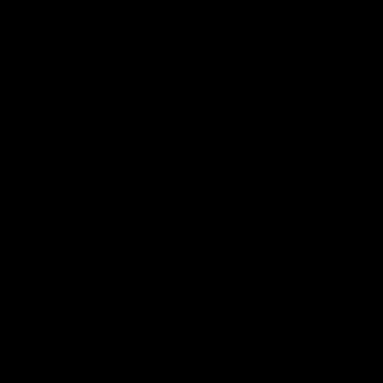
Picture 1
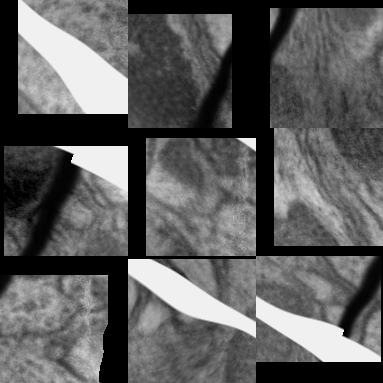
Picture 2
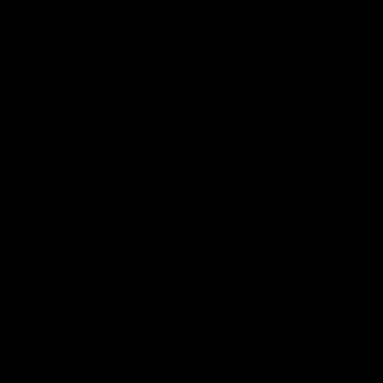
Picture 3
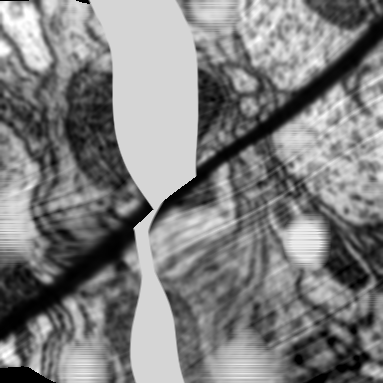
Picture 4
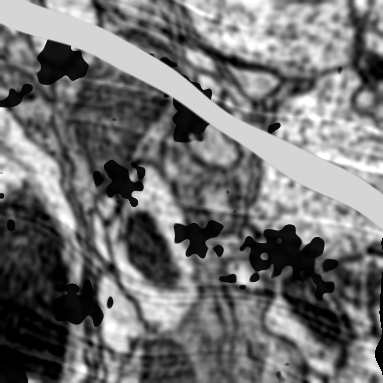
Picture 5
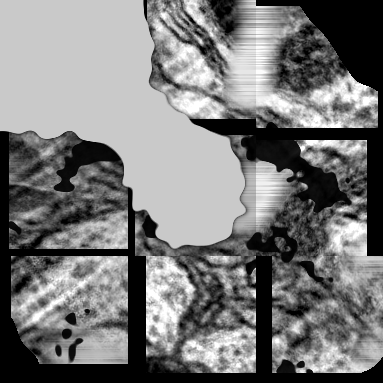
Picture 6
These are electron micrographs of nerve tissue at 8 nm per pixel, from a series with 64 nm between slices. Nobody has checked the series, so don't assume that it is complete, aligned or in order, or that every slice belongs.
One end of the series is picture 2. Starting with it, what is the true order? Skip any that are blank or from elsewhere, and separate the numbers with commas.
2, 4, 5, 6

